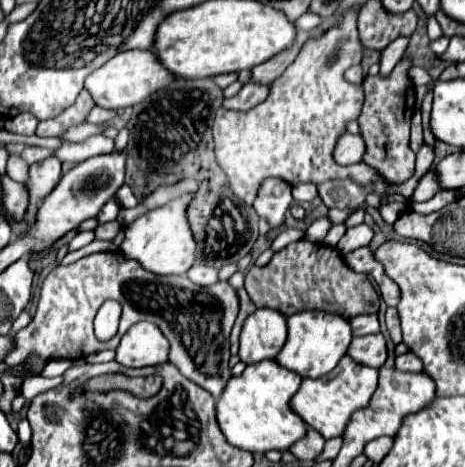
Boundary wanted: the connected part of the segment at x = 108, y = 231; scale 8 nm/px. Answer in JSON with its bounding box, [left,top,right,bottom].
[95,222,121,240]

